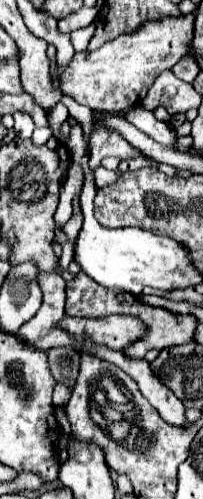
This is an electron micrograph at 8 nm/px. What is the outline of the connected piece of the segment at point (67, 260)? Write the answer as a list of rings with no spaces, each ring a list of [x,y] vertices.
[[[74,241],[62,245],[62,255],[59,259],[63,270],[67,270],[74,257]]]

